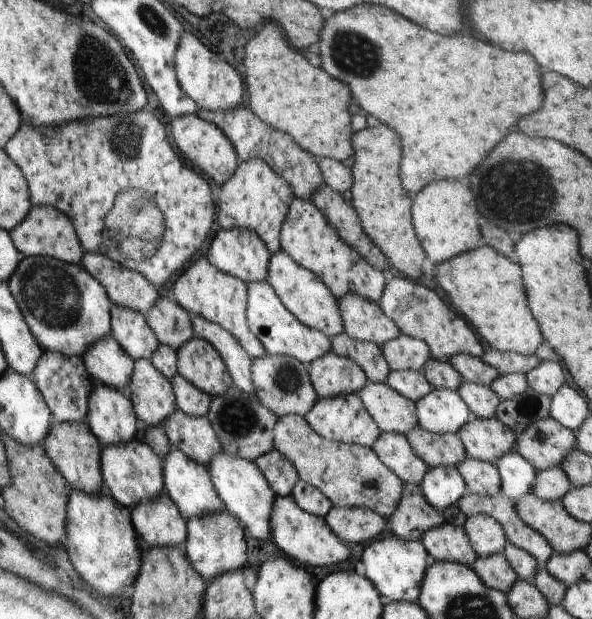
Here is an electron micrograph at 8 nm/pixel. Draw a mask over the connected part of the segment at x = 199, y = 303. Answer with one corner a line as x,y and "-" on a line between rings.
207,257
196,260
184,274
179,276
172,288
172,294
174,294
173,297
177,300
177,303
184,307
189,314
204,317
207,321
223,326
224,330
238,339
239,344
242,345
242,348
246,350
252,360
267,353
255,334
250,332
247,323
247,284
234,275
216,269

